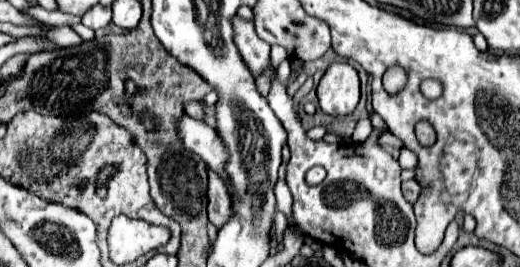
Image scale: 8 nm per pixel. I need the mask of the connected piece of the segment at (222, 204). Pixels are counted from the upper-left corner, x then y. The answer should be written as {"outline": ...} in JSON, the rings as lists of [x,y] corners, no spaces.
{"outline":[[[210,171],[208,173],[208,217],[210,217],[210,223],[214,223],[216,229],[220,229],[230,219],[230,215],[234,215],[234,209],[232,209],[226,185],[218,179],[218,175],[214,175]]]}

